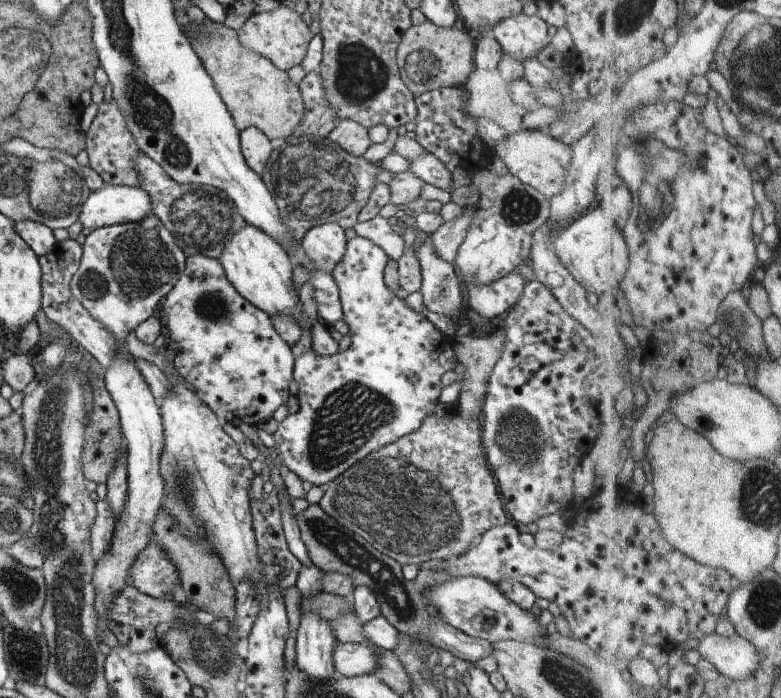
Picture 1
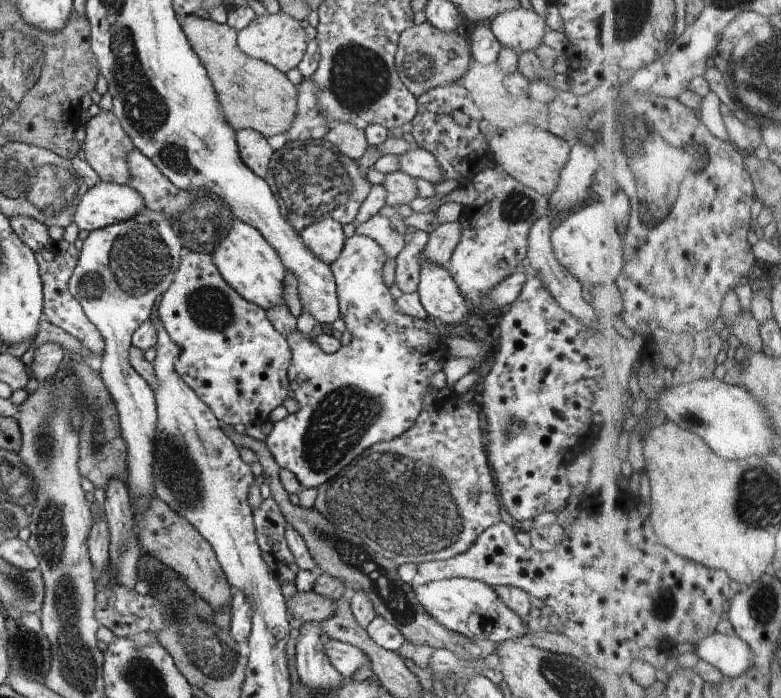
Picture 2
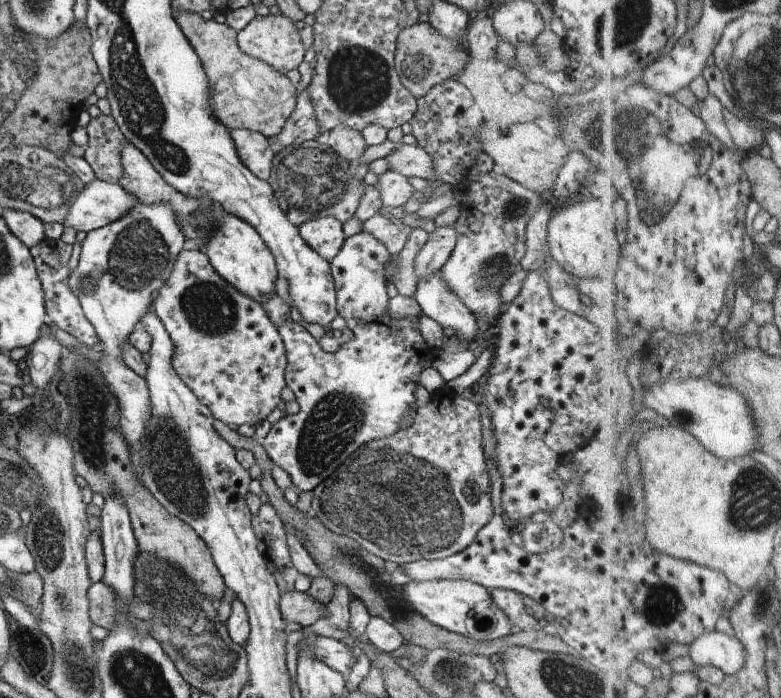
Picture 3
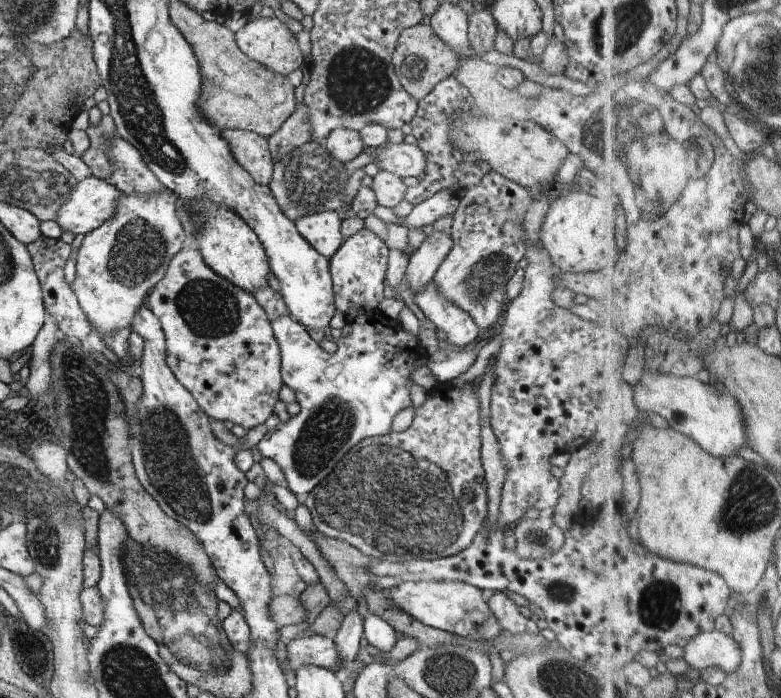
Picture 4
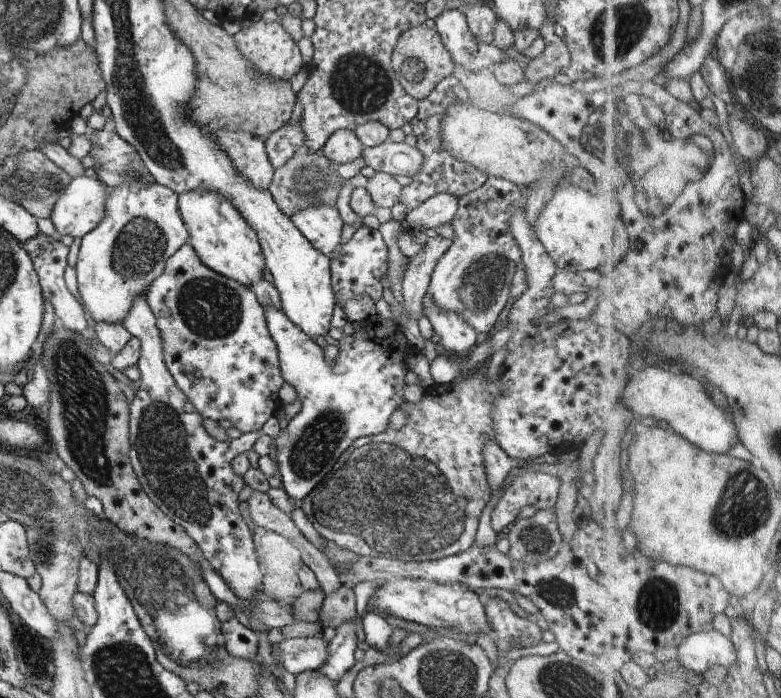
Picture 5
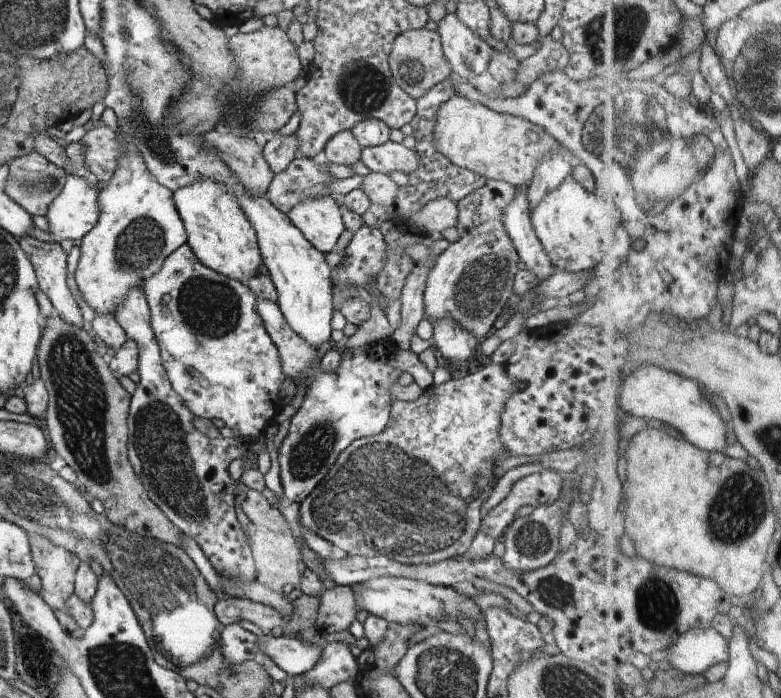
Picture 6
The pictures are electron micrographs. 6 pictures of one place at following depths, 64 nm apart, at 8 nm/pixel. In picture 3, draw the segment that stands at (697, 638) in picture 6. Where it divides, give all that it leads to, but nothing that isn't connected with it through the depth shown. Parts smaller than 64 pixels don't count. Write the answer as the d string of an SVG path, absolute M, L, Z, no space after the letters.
M716 631L698 638L691 645L690 656L698 666L716 665L729 675L736 676L746 668L750 650L737 635Z

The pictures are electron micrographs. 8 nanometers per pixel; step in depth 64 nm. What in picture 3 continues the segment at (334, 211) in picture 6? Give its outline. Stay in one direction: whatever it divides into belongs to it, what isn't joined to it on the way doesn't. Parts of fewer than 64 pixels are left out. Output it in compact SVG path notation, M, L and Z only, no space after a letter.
M322 215L298 227L304 242L330 262L344 244L342 223L334 216Z

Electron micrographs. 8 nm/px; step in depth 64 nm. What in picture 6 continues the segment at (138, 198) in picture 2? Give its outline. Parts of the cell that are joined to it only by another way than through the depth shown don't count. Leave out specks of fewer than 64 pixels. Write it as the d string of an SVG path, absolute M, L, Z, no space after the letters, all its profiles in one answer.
M67 175L62 192L54 198L48 207L48 214L45 216L48 220L48 226L50 226L50 237L53 241L58 243L64 239L80 240L98 224L98 216L100 216L98 194L100 194L100 190L84 177Z

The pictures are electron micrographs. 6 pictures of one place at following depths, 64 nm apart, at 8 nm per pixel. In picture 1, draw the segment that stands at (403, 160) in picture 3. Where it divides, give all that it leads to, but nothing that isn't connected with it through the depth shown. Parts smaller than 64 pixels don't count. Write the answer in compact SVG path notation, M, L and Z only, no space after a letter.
M432 153L420 154L417 158L409 159L411 171L415 176L421 178L423 182L432 184L445 191L451 192L452 174L448 172L448 168L440 162L440 159Z

